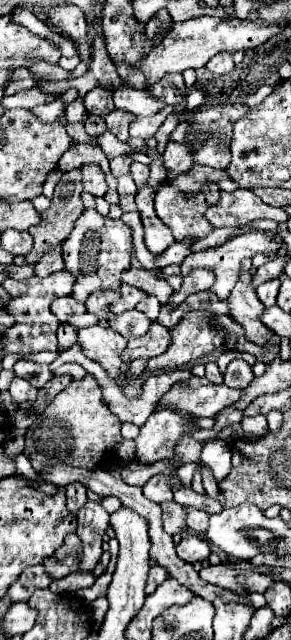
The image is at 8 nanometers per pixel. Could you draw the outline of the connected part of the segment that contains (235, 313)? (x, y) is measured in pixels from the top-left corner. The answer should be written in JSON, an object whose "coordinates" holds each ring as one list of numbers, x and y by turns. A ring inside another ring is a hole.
{"coordinates":[[240,272,240,280,236,282,228,304,230,304,230,316,244,326,246,340,264,346,274,338,272,330,266,330,260,316,264,314,264,304,256,298,256,292,250,284,252,276,250,272]]}

